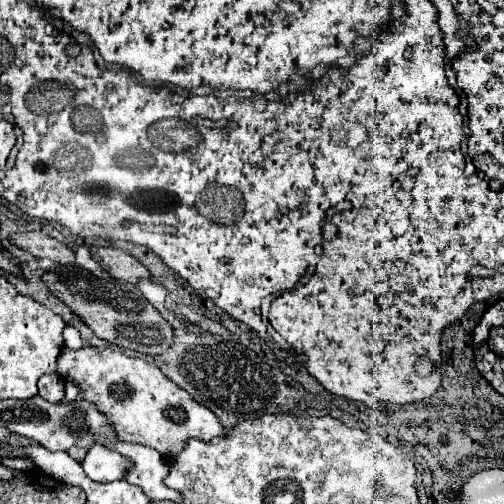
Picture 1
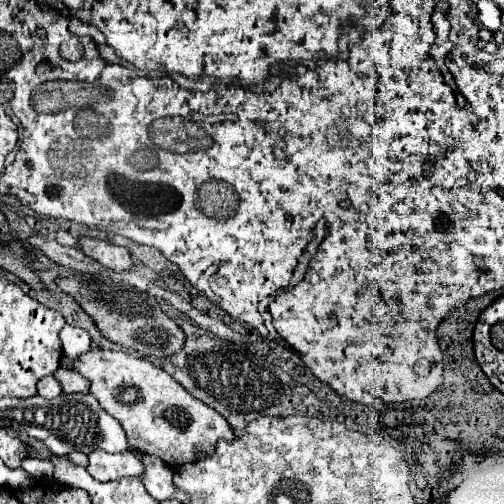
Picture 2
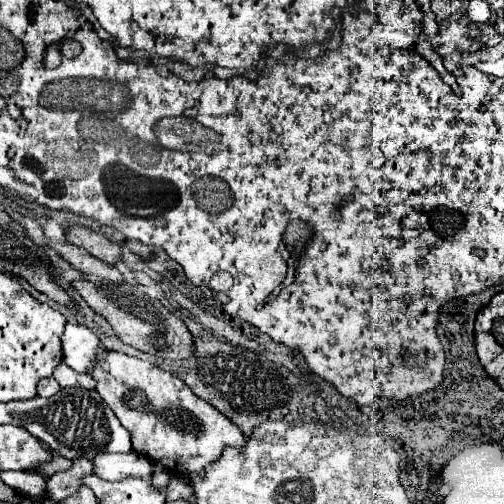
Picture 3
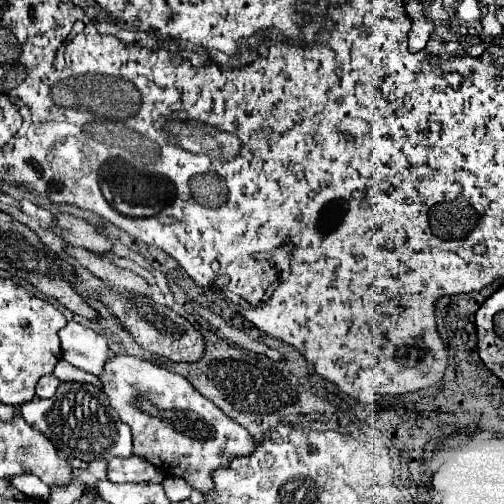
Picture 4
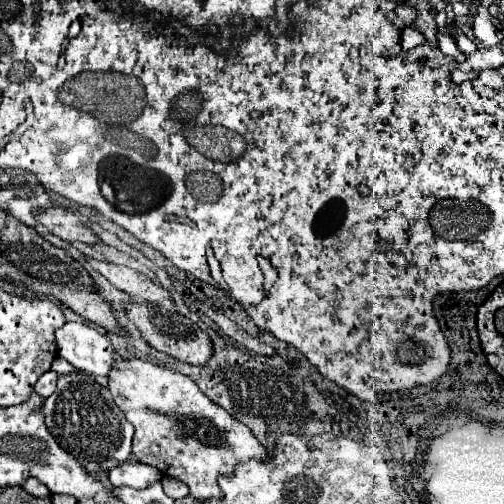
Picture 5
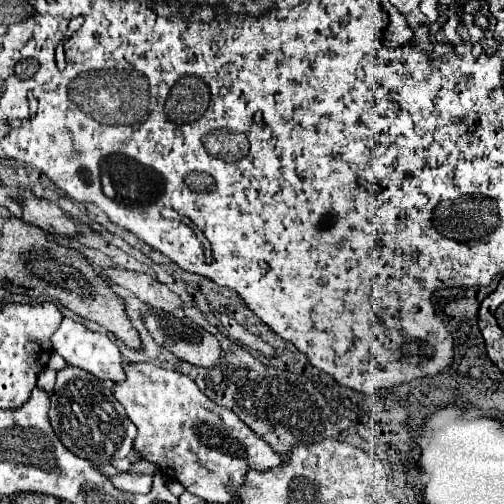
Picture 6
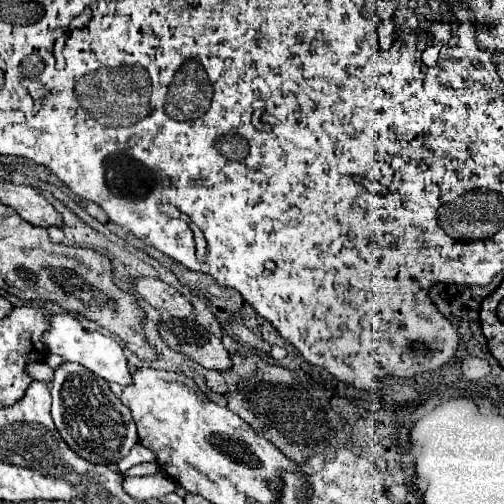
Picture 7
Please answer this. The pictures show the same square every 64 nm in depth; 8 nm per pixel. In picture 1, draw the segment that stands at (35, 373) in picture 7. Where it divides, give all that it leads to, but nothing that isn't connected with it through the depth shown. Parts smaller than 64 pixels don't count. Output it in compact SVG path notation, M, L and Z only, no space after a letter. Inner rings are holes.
M46 374L38 380L38 394L46 400L46 402L62 402L64 400L64 380L58 374Z

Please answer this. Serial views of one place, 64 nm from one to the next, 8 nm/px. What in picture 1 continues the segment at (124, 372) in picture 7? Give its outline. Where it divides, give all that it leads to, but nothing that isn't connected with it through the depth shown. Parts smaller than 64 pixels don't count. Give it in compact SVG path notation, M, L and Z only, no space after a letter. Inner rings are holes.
M66 326L64 328L64 346L68 346L68 348L72 348L72 350L78 350L78 348L82 348L86 342L80 338L80 332L76 330L76 328L72 328L72 326Z

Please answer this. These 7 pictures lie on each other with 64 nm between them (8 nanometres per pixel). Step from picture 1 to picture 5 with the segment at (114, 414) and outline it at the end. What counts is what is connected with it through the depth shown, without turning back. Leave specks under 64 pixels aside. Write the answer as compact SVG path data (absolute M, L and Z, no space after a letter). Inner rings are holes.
M140 358L116 360L112 364L112 372L108 374L108 390L114 396L114 404L122 410L126 420L136 430L132 442L134 456L144 464L152 464L164 476L180 478L190 488L190 494L194 498L202 500L220 498L220 486L216 484L218 474L232 476L232 468L236 468L236 464L250 458L268 456L268 450L256 440L256 436L242 422L234 420L234 416L230 416L224 408L220 408L208 396L204 396L200 388L184 374L178 374L174 370L168 370L164 366Z

